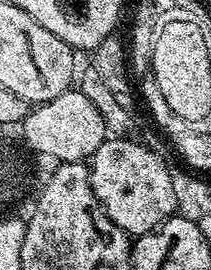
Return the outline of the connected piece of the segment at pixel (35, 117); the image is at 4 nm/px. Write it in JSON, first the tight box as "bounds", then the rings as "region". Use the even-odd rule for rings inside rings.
{"bounds":[21,87,109,163],"region":[[[75,87],[57,95],[57,99],[36,104],[24,118],[21,130],[33,152],[44,153],[45,156],[52,157],[52,162],[55,163],[86,162],[95,154],[97,147],[101,147],[101,143],[109,137],[100,111],[97,111],[93,103]]]}

